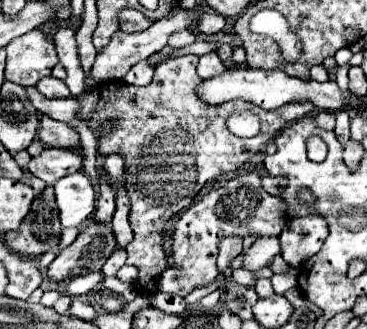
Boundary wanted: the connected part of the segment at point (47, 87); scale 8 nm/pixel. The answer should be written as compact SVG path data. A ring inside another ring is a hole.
M53 76L41 78L41 82L37 82L37 90L47 98L67 98L67 96L71 96L65 82L59 80L59 78L53 78Z

